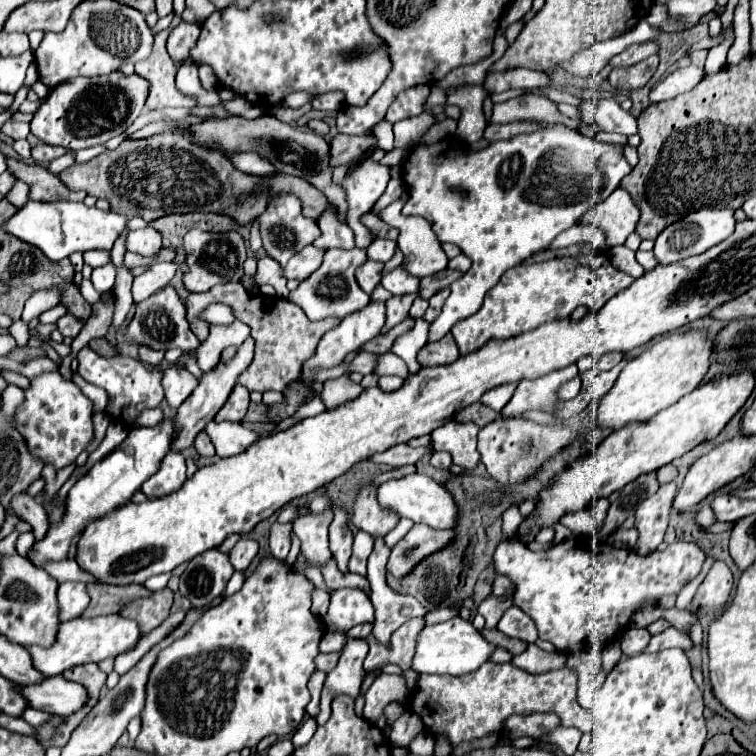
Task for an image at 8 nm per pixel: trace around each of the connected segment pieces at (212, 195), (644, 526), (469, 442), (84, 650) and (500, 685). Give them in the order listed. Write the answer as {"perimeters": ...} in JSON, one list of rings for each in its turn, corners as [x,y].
{"perimeters":[[[[161,133],[139,141],[123,141],[113,151],[105,151],[87,163],[67,167],[59,175],[59,179],[73,191],[87,191],[89,195],[107,199],[111,203],[111,209],[121,215],[139,215],[145,221],[153,221],[167,213],[191,213],[195,209],[203,209],[235,215],[239,225],[245,225],[253,221],[253,217],[261,215],[269,205],[267,195],[257,195],[241,201],[241,197],[249,195],[255,187],[269,187],[269,193],[275,195],[291,193],[299,197],[301,211],[311,219],[319,219],[323,209],[329,205],[327,197],[303,177],[295,177],[289,173],[273,173],[269,177],[243,173],[235,169],[225,155],[191,145],[191,141],[187,141],[187,137],[183,137],[181,133]]],[[[671,481],[667,485],[661,485],[653,497],[645,499],[639,505],[635,513],[635,529],[639,531],[639,539],[635,545],[637,553],[647,555],[655,551],[663,541],[675,493],[677,493],[677,485],[675,481]]],[[[451,419],[439,429],[435,429],[431,437],[435,451],[449,451],[455,465],[461,465],[465,471],[471,471],[479,463],[477,433],[479,427],[475,423],[459,423]]],[[[111,613],[111,615],[101,615],[101,617],[93,617],[93,619],[71,619],[65,621],[59,627],[59,641],[55,641],[55,645],[51,645],[49,649],[39,649],[33,647],[29,649],[31,657],[35,657],[35,667],[41,673],[51,675],[61,675],[65,669],[75,667],[75,665],[83,665],[83,663],[99,663],[107,657],[117,657],[129,649],[133,649],[137,645],[137,641],[141,639],[141,629],[137,625],[137,621],[127,619],[119,613]]],[[[487,661],[481,669],[459,677],[417,673],[417,685],[409,707],[421,717],[427,731],[433,735],[445,735],[451,747],[463,741],[501,733],[511,715],[555,713],[561,717],[563,727],[577,727],[587,733],[591,731],[593,717],[577,703],[577,679],[577,673],[569,667],[533,675],[515,667],[513,663]]]]}

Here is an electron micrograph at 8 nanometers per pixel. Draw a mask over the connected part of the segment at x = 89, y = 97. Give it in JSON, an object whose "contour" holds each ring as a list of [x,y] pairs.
{"contour":[[[121,71],[99,77],[77,77],[57,85],[35,111],[31,119],[31,133],[51,145],[65,149],[83,149],[101,145],[111,137],[121,135],[139,117],[147,97],[147,81],[139,75],[123,75]]]}

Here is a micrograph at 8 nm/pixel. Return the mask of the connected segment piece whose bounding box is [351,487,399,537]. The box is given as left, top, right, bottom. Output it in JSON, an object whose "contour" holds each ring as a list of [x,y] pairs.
{"contour":[[[365,487],[355,501],[351,521],[373,537],[385,537],[399,523],[399,517],[395,513],[383,513],[377,503],[377,491],[373,487]]]}

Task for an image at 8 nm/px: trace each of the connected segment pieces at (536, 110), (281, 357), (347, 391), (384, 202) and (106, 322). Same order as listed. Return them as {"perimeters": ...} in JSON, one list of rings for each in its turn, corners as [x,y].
{"perimeters":[[[[525,93],[507,103],[495,103],[491,123],[509,123],[517,119],[529,119],[539,123],[562,123],[572,129],[580,129],[584,122],[567,118],[555,105],[537,93]]],[[[223,283],[223,285],[211,287],[205,293],[189,293],[189,297],[185,299],[191,331],[201,341],[209,337],[209,323],[201,319],[201,313],[213,303],[229,305],[233,309],[235,319],[251,327],[251,337],[255,339],[255,357],[251,365],[243,371],[243,375],[239,375],[239,383],[245,385],[249,391],[261,391],[261,393],[267,389],[283,391],[283,385],[287,385],[287,381],[295,381],[295,377],[299,377],[299,365],[303,365],[303,361],[307,361],[307,357],[315,353],[315,347],[321,335],[325,335],[329,329],[333,329],[339,323],[339,319],[335,317],[311,321],[303,313],[303,309],[299,309],[299,305],[291,303],[289,299],[247,295],[241,283]]],[[[341,375],[339,379],[329,379],[321,391],[321,397],[327,405],[327,409],[337,407],[349,399],[355,399],[359,393],[363,391],[363,387],[359,383],[353,383],[349,375]]],[[[391,179],[389,181],[389,185],[387,185],[387,189],[385,189],[385,193],[379,197],[379,201],[375,203],[375,207],[373,207],[373,213],[379,217],[381,215],[381,211],[387,207],[387,205],[391,205],[393,201],[397,201],[399,197],[401,197],[401,193],[405,191],[405,187],[403,187],[403,181],[401,179]]],[[[109,297],[107,301],[97,301],[93,305],[93,315],[89,317],[89,321],[81,329],[81,333],[71,343],[71,353],[67,357],[63,357],[63,361],[61,361],[61,375],[65,375],[65,379],[73,377],[73,369],[69,365],[77,357],[77,351],[83,349],[91,339],[105,337],[105,333],[109,331],[111,323],[113,323],[113,313],[115,313],[115,297]]]]}

